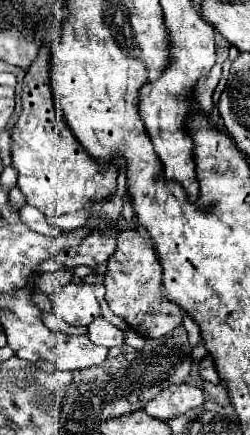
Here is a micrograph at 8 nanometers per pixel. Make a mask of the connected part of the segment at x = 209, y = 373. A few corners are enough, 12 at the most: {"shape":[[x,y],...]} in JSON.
{"shape":[[210,355],[200,363],[200,377],[210,383],[220,383]]}

